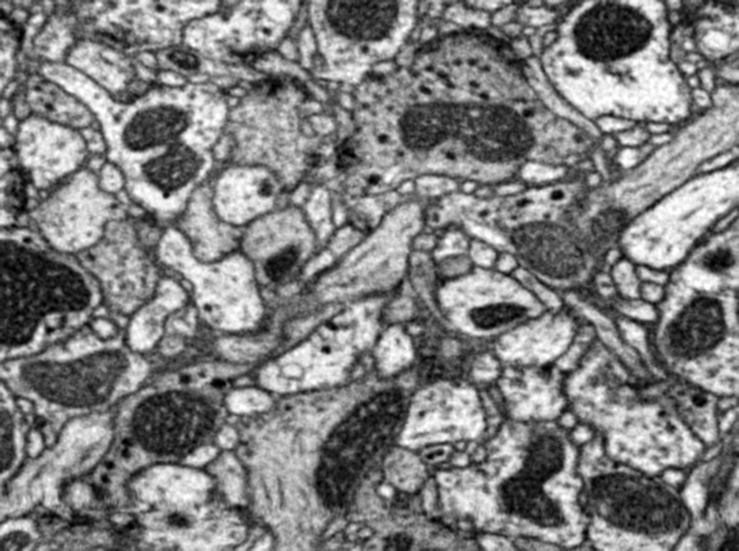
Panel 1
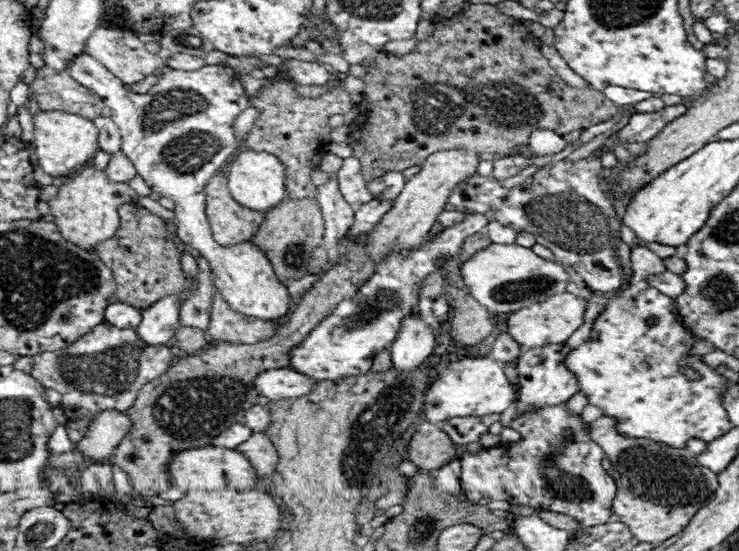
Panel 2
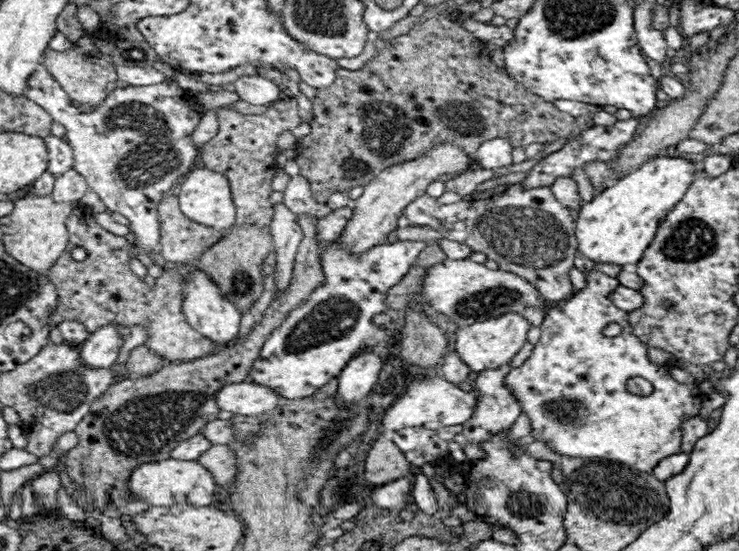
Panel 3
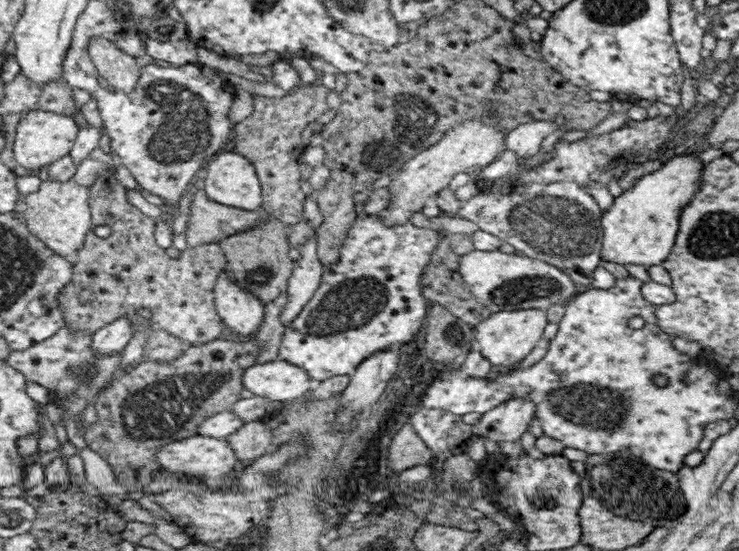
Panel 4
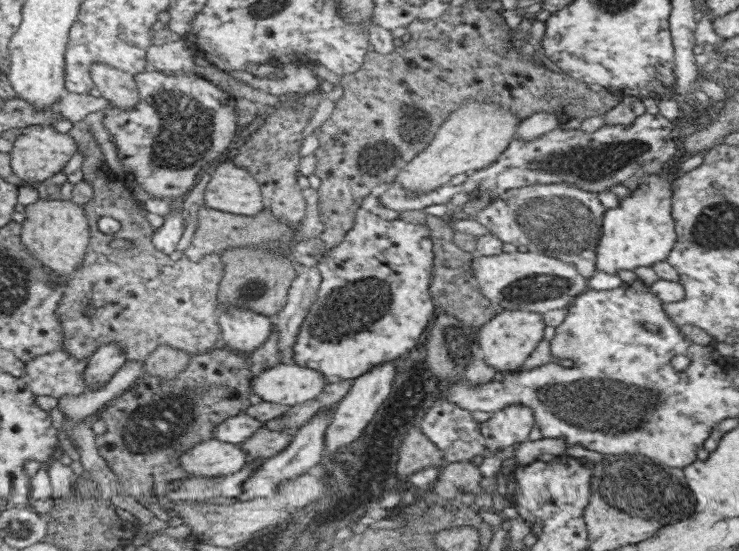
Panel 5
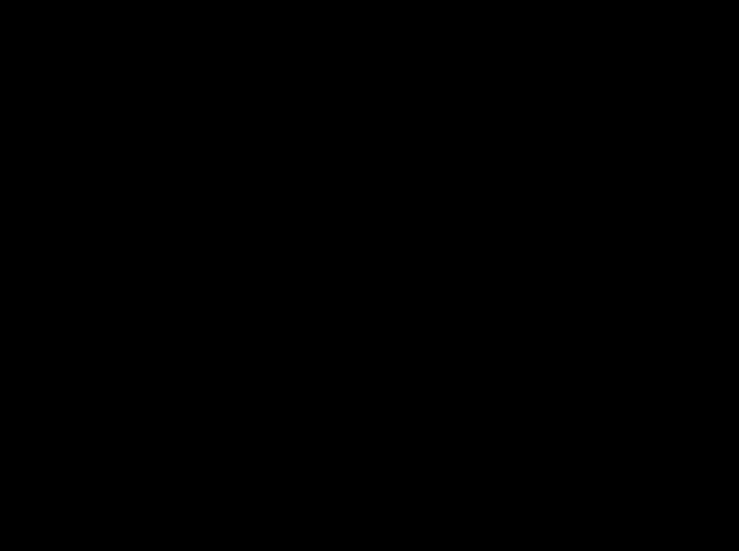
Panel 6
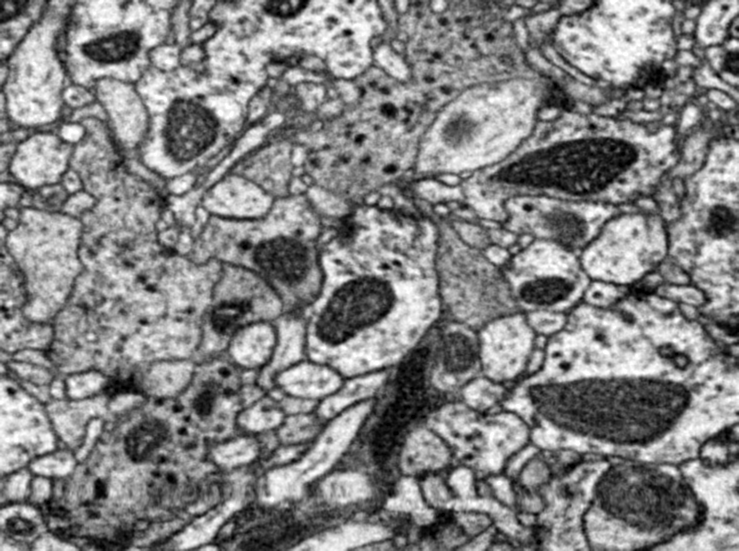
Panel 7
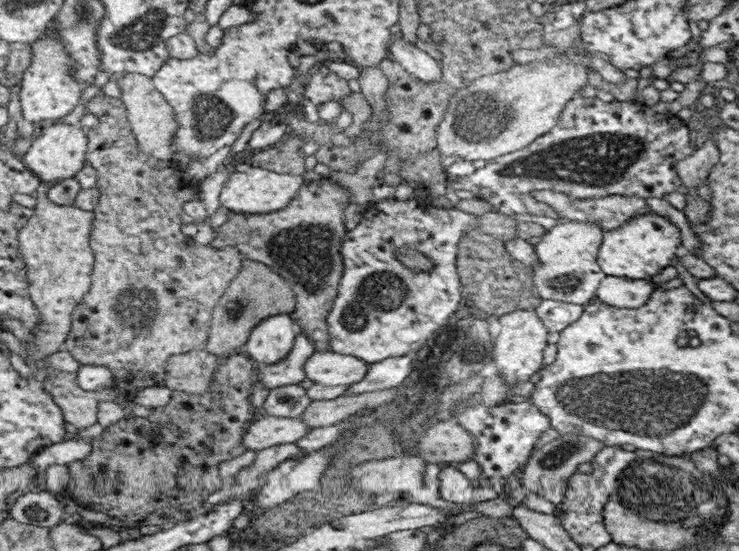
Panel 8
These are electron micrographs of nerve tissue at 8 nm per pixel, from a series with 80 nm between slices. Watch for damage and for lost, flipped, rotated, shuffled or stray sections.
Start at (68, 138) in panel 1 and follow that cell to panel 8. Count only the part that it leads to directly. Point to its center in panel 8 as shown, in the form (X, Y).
(60, 152)

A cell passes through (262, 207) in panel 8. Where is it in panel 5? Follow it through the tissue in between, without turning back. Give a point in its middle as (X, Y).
(231, 188)

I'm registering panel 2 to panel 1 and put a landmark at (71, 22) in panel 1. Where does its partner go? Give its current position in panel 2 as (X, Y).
(80, 10)

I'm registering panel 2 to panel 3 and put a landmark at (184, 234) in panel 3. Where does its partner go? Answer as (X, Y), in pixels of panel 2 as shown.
(234, 218)

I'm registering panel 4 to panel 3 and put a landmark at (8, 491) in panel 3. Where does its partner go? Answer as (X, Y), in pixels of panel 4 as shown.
(26, 465)

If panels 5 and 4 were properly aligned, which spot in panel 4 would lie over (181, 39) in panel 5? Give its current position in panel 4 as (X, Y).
(186, 31)

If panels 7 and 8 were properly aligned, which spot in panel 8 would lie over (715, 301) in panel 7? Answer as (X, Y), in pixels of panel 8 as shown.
(732, 292)

